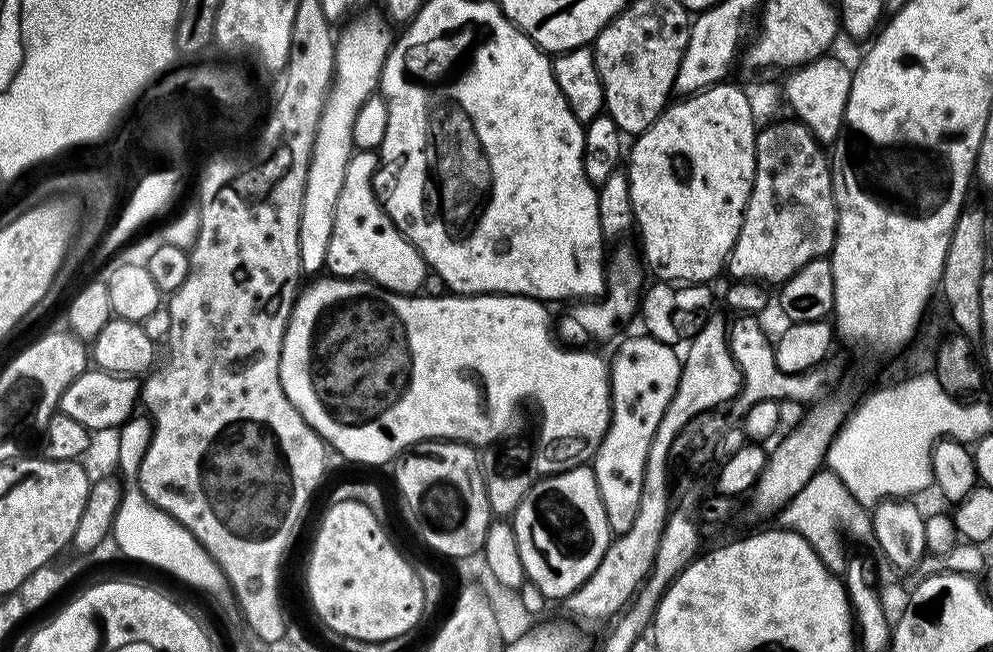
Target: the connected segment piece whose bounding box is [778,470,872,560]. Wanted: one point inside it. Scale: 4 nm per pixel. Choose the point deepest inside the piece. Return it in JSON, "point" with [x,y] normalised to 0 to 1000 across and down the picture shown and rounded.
{"point":[825,782]}

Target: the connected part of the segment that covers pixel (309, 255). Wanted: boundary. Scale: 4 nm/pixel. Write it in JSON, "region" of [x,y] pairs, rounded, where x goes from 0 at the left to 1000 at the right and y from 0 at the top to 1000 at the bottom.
{"region":[[[373,18],[339,54],[337,113],[334,137],[326,160],[324,181],[318,198],[314,248],[309,261],[308,290],[304,304],[304,334],[301,336],[301,393],[305,419],[323,419],[335,354],[339,307],[347,276],[350,248],[356,236],[355,190],[364,163],[382,133],[384,107],[395,69],[395,52],[385,46],[385,34]]]}

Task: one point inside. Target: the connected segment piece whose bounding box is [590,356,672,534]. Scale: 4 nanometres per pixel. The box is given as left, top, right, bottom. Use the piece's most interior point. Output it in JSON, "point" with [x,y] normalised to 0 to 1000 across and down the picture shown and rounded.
{"point":[640,626]}

